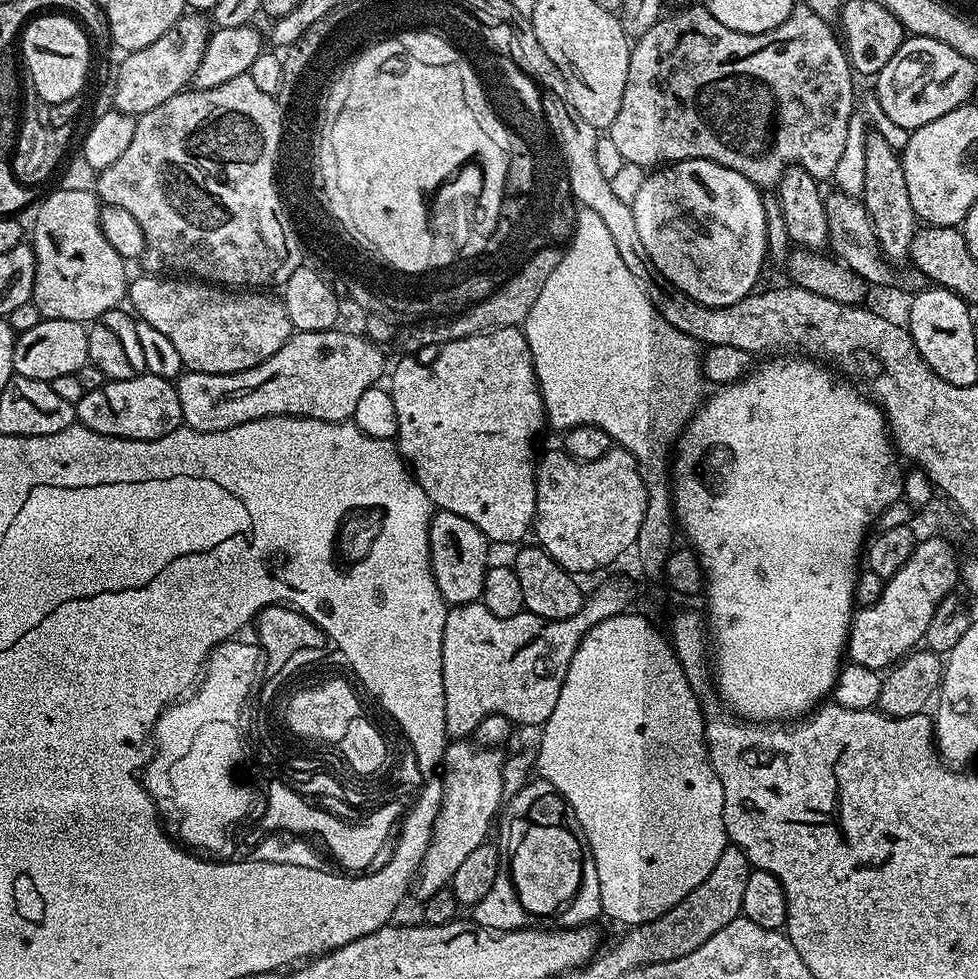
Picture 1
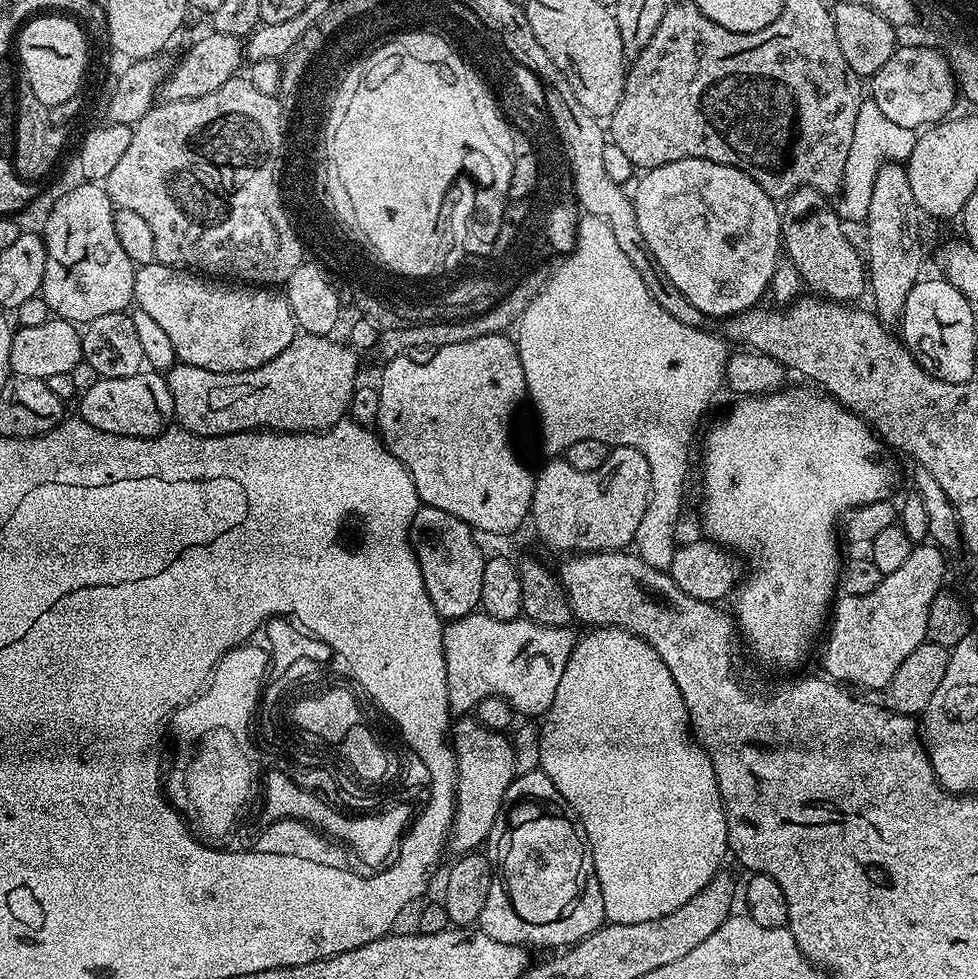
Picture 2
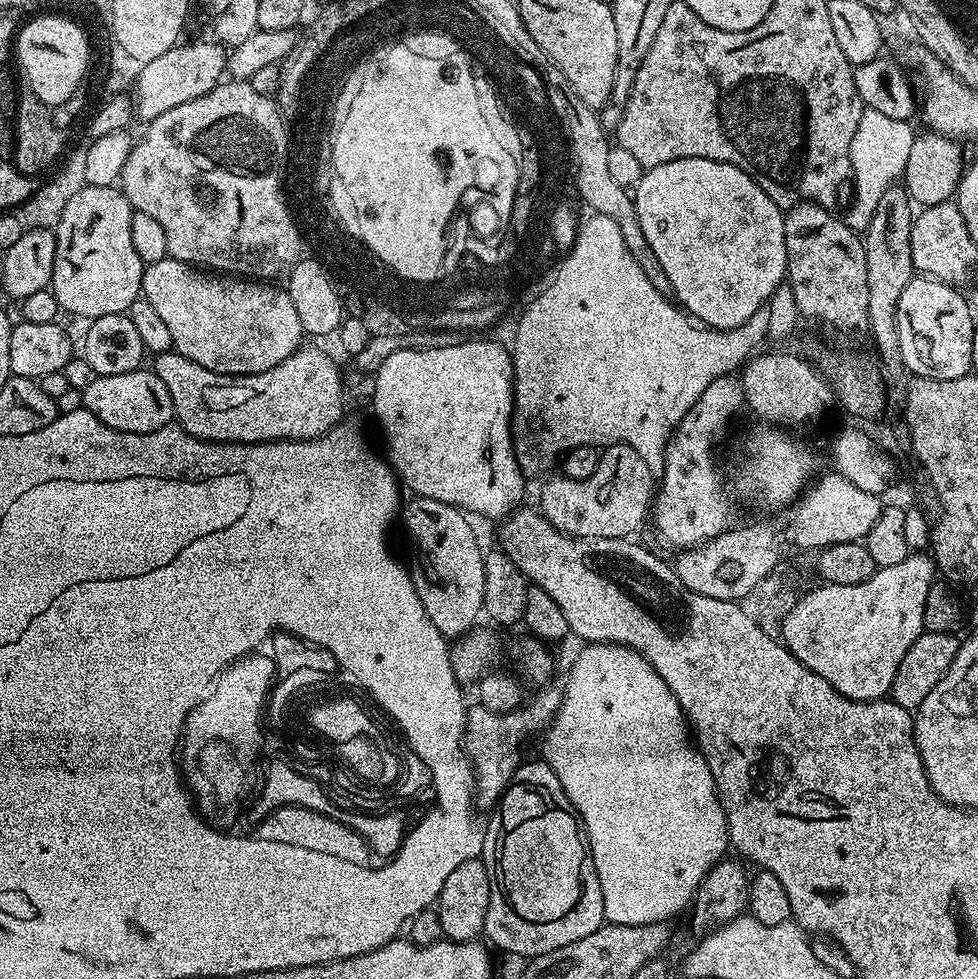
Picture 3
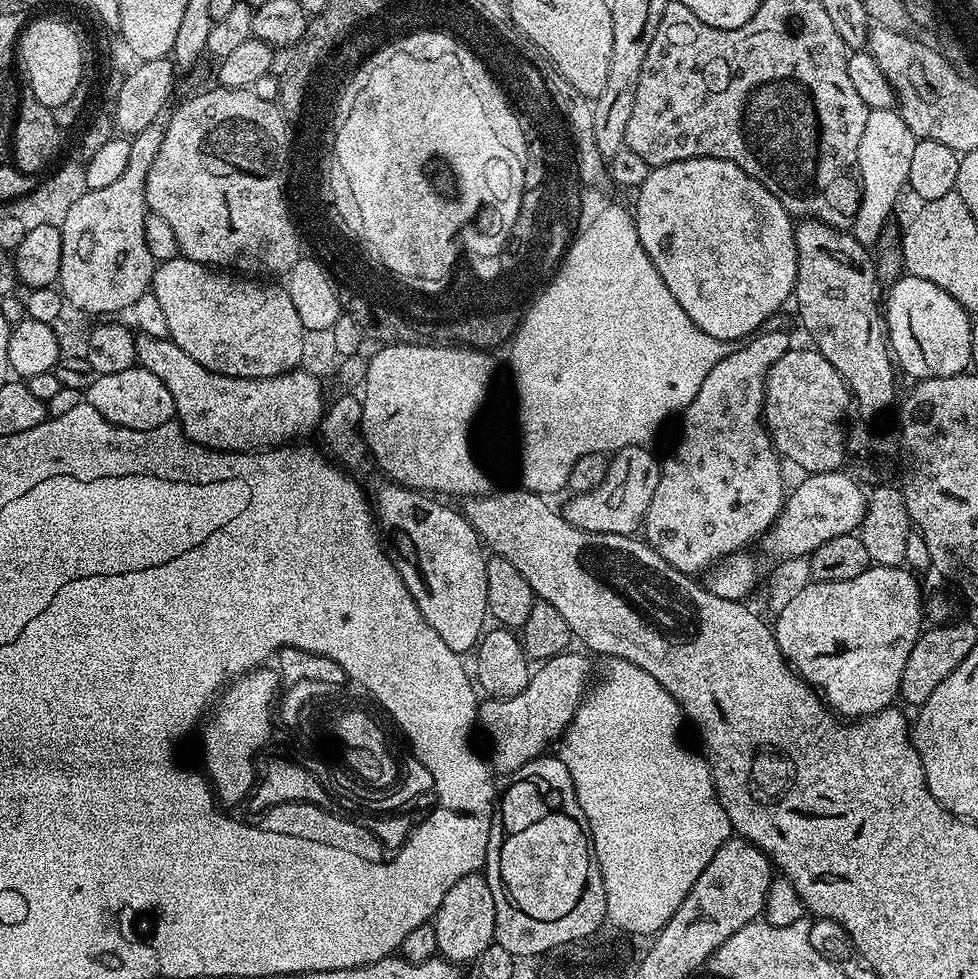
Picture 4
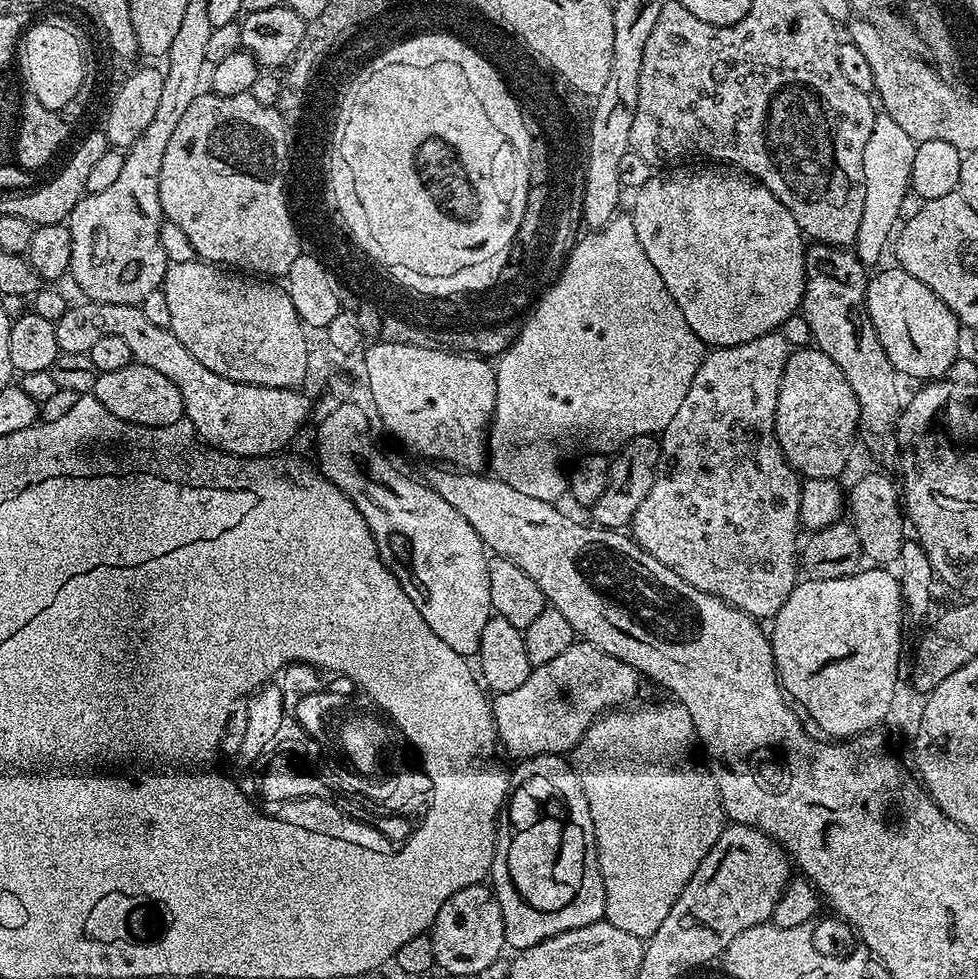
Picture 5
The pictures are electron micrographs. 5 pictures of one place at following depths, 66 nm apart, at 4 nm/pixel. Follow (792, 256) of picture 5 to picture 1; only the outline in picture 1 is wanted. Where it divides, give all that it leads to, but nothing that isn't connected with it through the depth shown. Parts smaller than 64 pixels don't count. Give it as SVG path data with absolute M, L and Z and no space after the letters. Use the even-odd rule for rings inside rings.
M677 160L645 175L630 203L642 246L652 259L652 267L661 272L678 290L711 308L730 306L751 296L760 280L760 271L768 259L765 197L738 170L718 166L709 160Z

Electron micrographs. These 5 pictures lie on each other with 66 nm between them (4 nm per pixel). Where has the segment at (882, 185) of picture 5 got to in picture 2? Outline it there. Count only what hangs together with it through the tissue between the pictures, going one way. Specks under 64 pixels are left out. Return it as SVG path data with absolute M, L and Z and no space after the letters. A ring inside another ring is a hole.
M870 96L861 99L856 123L854 139L850 144L850 151L846 156L846 165L843 170L843 186L834 206L841 221L848 224L850 222L860 224L865 221L868 206L870 206L873 182L878 170L886 163L907 161L913 152L917 138L917 133L913 129L897 126L890 118L887 118ZM864 139L868 140L870 146L862 146Z

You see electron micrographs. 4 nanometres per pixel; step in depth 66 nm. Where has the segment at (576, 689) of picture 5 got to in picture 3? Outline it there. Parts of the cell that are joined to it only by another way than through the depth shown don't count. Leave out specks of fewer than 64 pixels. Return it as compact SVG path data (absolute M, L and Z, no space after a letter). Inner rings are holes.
M544 688L532 701L516 708L513 712L495 712L486 710L476 702L464 714L464 747L468 760L472 764L472 773L476 776L474 800L481 809L497 807L500 795L507 790L512 775L522 763L520 747L532 735L543 733L556 716L560 708L561 689Z

